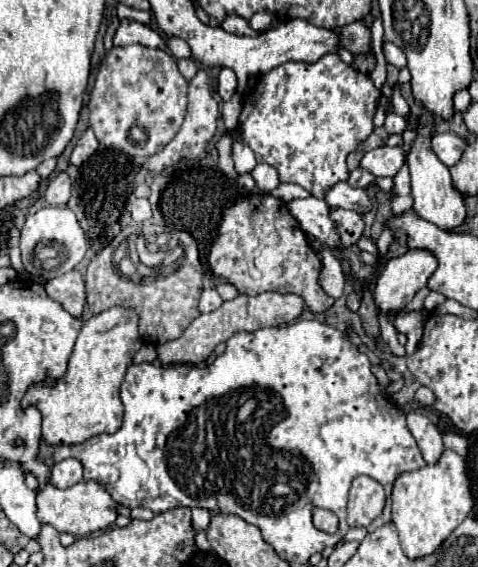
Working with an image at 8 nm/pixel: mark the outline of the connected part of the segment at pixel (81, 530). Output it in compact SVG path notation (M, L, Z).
M81 481L67 489L57 489L47 483L43 489L37 489L37 519L43 525L53 525L59 533L71 533L75 537L83 537L113 525L117 519L115 507L117 503L109 497L109 493L105 493L105 487L95 481Z

